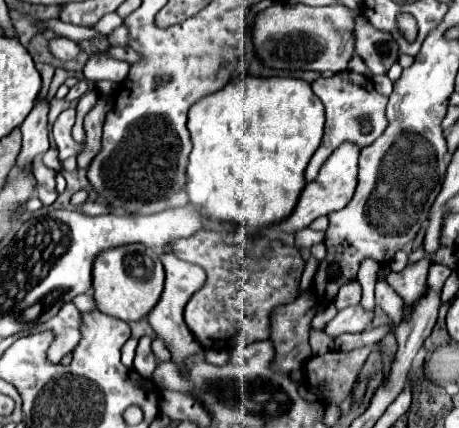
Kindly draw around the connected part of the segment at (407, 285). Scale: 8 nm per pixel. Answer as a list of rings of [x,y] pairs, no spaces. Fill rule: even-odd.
[[[419,260],[415,264],[409,264],[401,272],[385,274],[385,282],[389,282],[389,286],[393,286],[397,294],[401,294],[405,302],[405,312],[409,312],[411,306],[421,298],[421,294],[425,294],[429,264],[431,264],[429,260]]]

